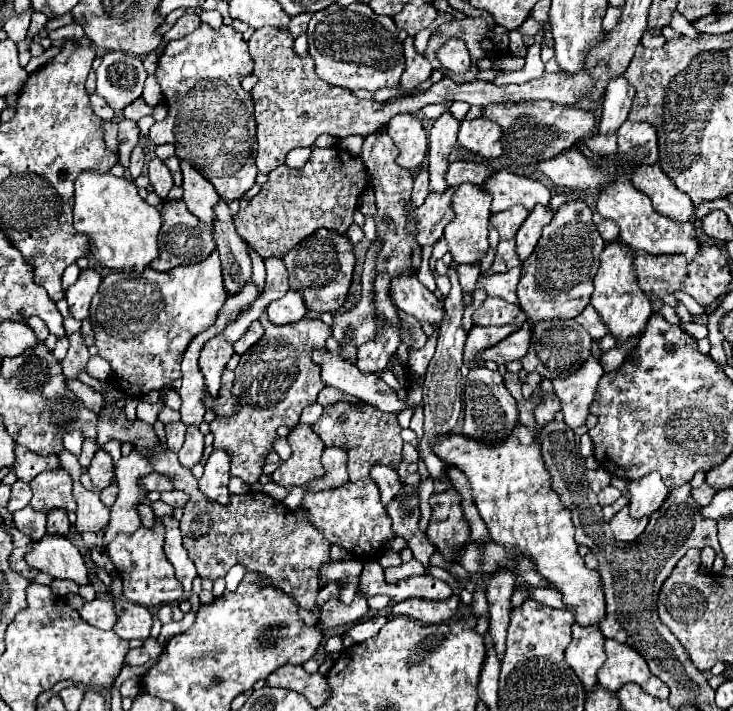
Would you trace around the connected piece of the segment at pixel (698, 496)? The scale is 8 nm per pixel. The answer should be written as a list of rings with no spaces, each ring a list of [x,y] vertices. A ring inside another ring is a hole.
[[[702,484],[698,490],[692,490],[694,494],[694,500],[700,504],[700,506],[708,506],[712,502],[712,496],[714,496],[714,490],[706,484]]]

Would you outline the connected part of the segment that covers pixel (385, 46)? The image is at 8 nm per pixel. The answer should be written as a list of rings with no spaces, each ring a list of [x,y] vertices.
[[[354,2],[346,8],[336,4],[320,10],[312,16],[308,24],[310,56],[316,62],[316,74],[332,84],[346,90],[370,90],[396,88],[404,72],[404,52],[398,40],[398,28],[392,18],[378,16],[370,6]]]

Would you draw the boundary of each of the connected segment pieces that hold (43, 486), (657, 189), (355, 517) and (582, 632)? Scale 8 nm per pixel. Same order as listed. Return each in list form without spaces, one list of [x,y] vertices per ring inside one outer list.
[[[66,470],[42,472],[29,484],[32,488],[30,506],[34,510],[48,512],[54,508],[64,508],[68,512],[76,512],[76,502],[72,496],[73,482]]]
[[[658,164],[636,168],[632,174],[632,184],[652,200],[658,214],[678,222],[688,222],[694,216],[694,204],[690,198],[674,186]]]
[[[370,478],[348,482],[334,490],[306,492],[300,508],[308,512],[308,520],[330,540],[330,544],[344,548],[348,554],[364,562],[379,556],[386,542],[396,536],[390,528],[390,518],[380,502],[380,490]]]
[[[572,624],[572,642],[566,648],[566,662],[582,680],[586,690],[592,690],[598,680],[596,672],[606,660],[604,636],[598,626],[578,626]]]

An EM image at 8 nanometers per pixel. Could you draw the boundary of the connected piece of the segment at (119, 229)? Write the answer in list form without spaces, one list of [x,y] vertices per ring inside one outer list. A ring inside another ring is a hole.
[[[82,172],[76,178],[74,186],[74,228],[78,232],[84,232],[90,236],[90,252],[92,256],[106,268],[116,270],[116,272],[136,272],[142,274],[146,266],[150,266],[152,260],[158,258],[158,232],[162,226],[162,218],[156,206],[146,204],[138,196],[138,188],[124,180],[116,178],[110,172],[106,174],[96,174],[96,172]]]

